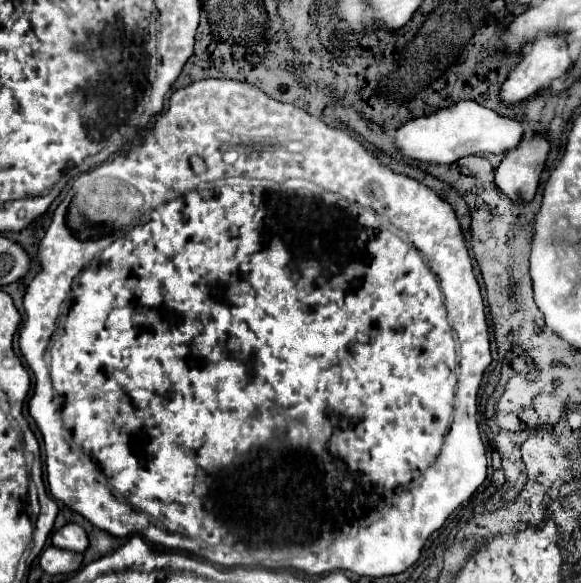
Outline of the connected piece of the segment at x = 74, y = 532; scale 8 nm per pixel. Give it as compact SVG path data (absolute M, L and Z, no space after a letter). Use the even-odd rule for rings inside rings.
M73 523L61 527L57 533L53 533L51 543L57 549L65 549L65 551L73 551L73 553L83 553L89 545L85 531L79 525L73 525Z

